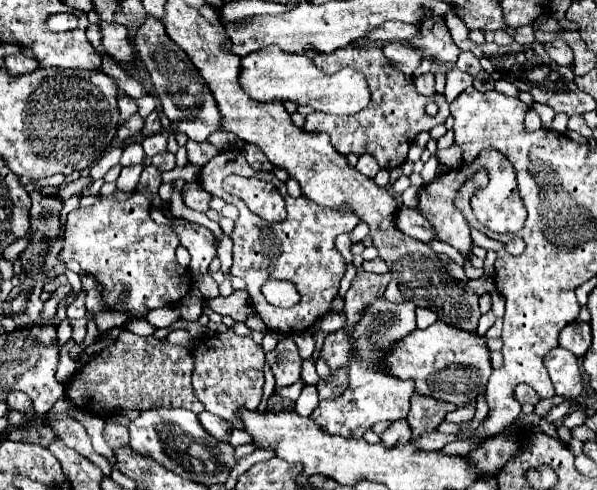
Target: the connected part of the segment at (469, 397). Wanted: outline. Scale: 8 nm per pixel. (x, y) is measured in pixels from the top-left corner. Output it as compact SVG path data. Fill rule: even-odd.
M443 320L433 322L425 330L417 328L413 334L397 342L397 346L393 346L391 354L387 356L385 368L389 368L389 372L397 378L413 378L415 390L419 394L445 400L455 406L473 404L477 396L485 392L487 380L493 372L485 336L453 328Z

